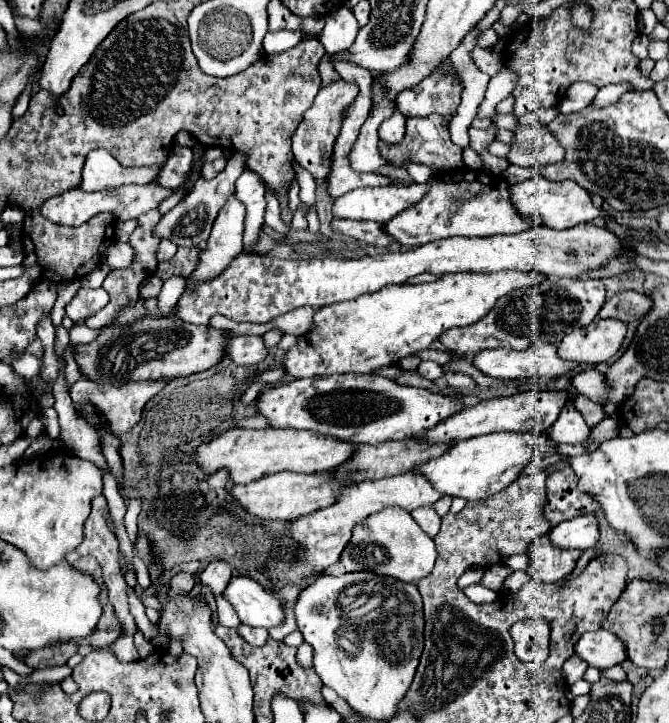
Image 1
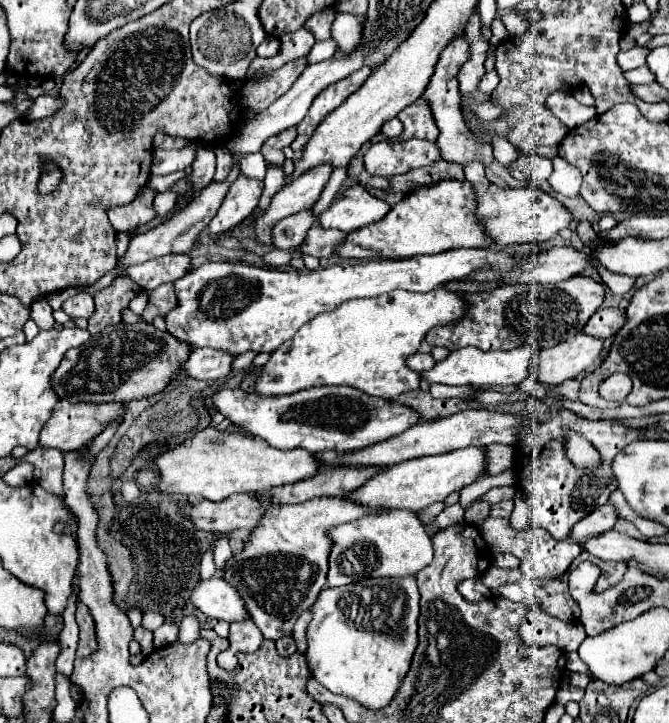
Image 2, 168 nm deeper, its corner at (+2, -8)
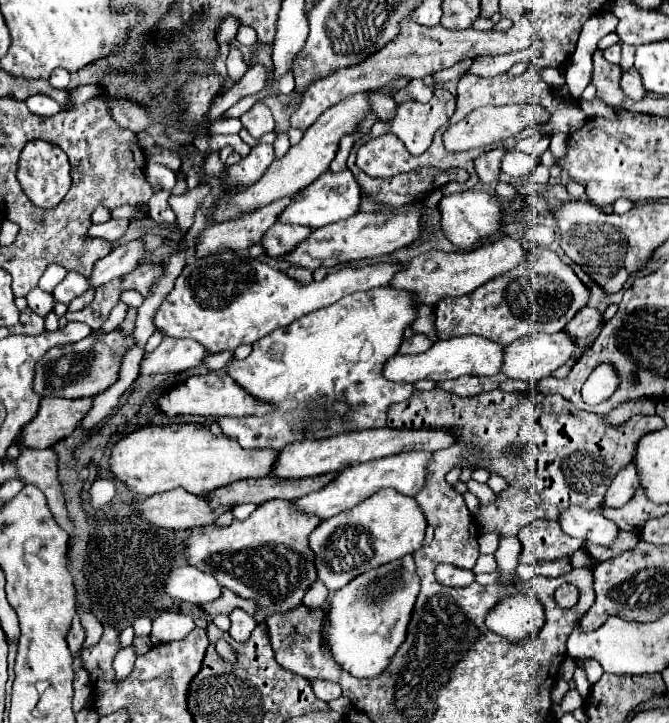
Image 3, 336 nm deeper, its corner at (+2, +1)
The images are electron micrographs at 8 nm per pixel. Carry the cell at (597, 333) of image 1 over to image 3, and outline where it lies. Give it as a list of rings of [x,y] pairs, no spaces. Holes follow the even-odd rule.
[[[567,332],[557,334],[535,334],[515,340],[511,346],[505,346],[505,362],[503,362],[503,374],[513,380],[525,380],[525,382],[537,382],[541,378],[551,376],[559,366],[567,364],[567,360],[575,354],[577,340],[571,338]]]

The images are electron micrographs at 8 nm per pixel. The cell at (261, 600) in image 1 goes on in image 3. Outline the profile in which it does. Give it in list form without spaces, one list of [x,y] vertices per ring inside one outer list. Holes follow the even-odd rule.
[[[195,566],[175,568],[167,580],[167,594],[175,600],[191,604],[207,604],[221,596],[221,584],[215,576],[197,570]]]

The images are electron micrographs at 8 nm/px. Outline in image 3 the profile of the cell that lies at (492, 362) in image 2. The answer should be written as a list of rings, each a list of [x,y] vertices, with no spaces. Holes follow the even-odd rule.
[[[459,336],[459,338],[441,340],[441,342],[433,344],[423,354],[409,354],[409,356],[397,354],[397,356],[393,356],[393,360],[387,360],[383,374],[387,376],[387,380],[395,380],[395,382],[417,382],[421,378],[443,382],[443,380],[465,376],[465,374],[493,376],[493,374],[501,372],[503,354],[505,354],[503,344],[497,344],[497,342],[491,342],[487,338],[479,338],[479,336]]]

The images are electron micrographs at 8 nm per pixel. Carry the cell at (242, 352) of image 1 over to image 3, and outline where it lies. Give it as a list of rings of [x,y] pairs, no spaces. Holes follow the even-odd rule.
[[[165,336],[159,348],[141,362],[141,374],[185,372],[201,366],[207,356],[211,356],[211,352],[191,338]]]

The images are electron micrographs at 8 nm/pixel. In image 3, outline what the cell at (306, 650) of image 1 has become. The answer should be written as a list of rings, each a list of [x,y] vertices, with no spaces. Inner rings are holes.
[[[315,582],[315,584],[309,588],[303,604],[307,604],[309,610],[311,610],[311,608],[321,608],[321,606],[327,602],[327,596],[329,596],[329,590],[325,588],[325,584],[323,584],[323,582]]]

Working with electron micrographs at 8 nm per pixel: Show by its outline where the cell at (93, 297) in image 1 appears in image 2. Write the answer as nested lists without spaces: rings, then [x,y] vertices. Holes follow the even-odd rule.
[[[77,293],[73,297],[69,297],[63,307],[61,307],[69,317],[85,317],[89,319],[95,311],[95,305],[93,305],[93,297],[87,295],[87,293]]]

